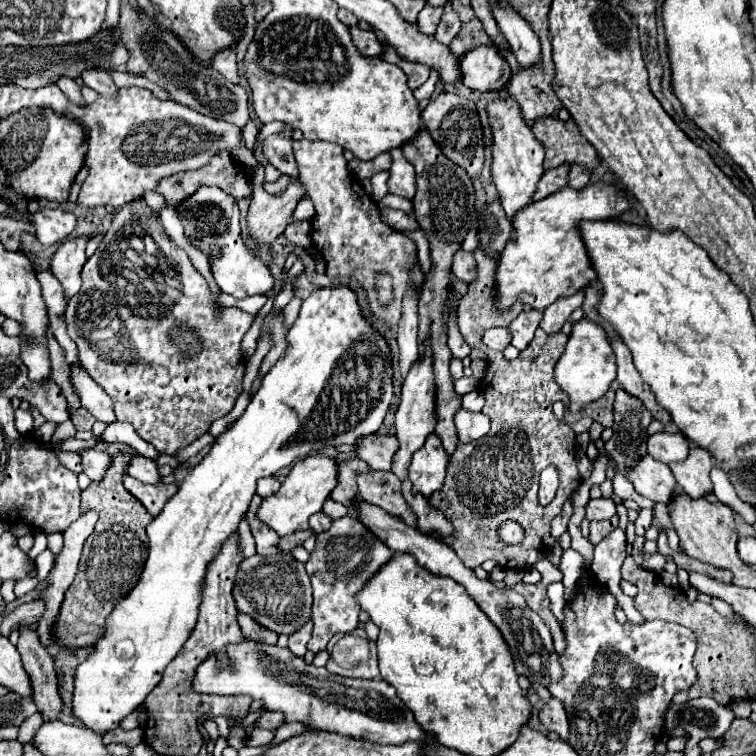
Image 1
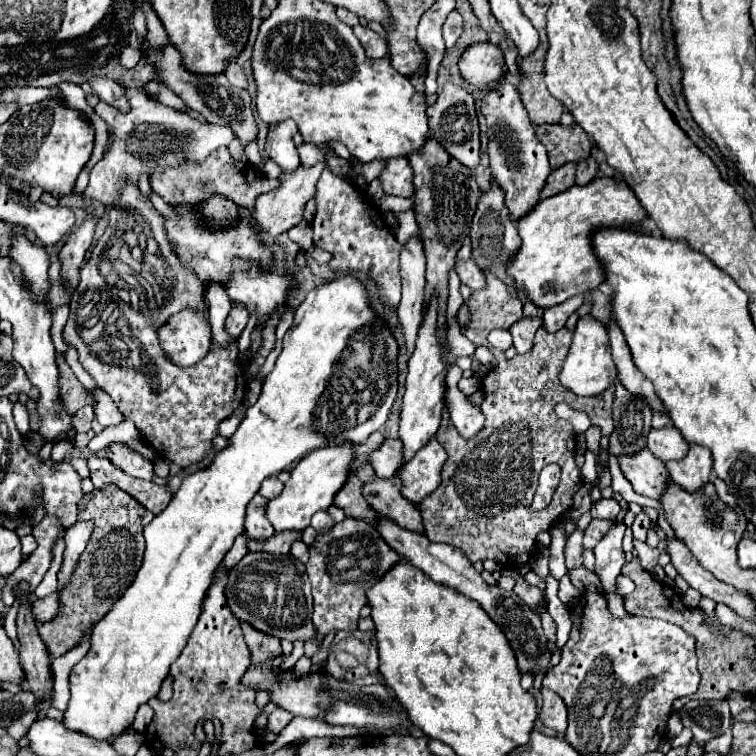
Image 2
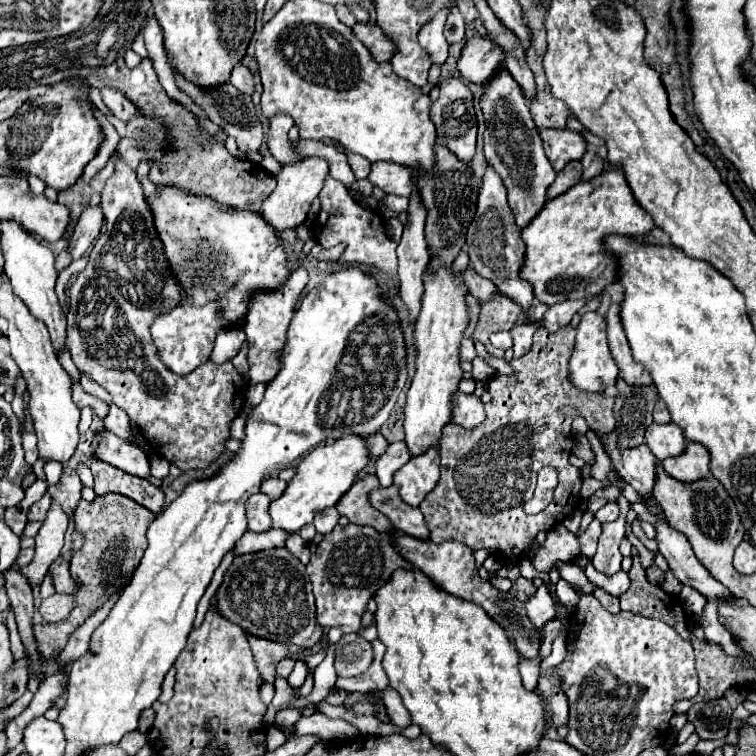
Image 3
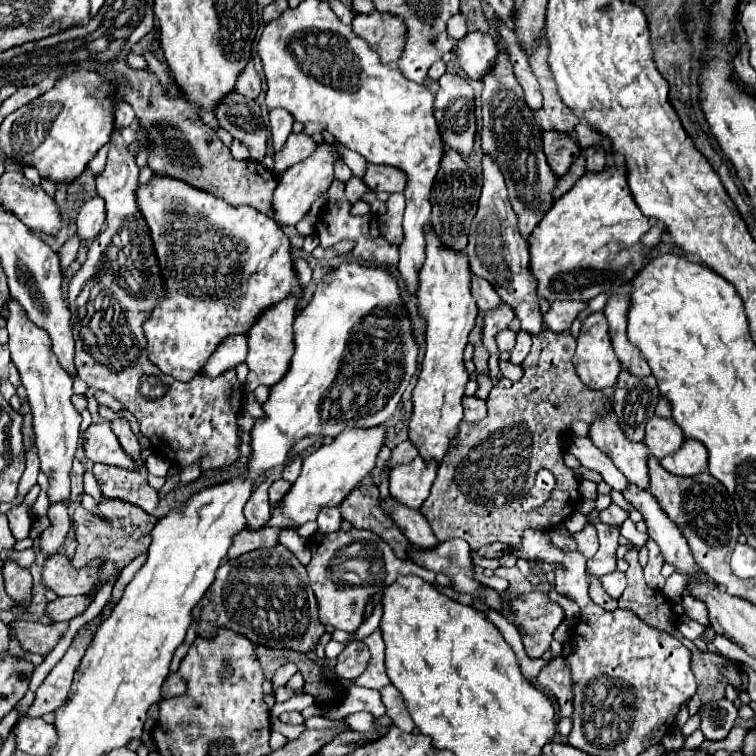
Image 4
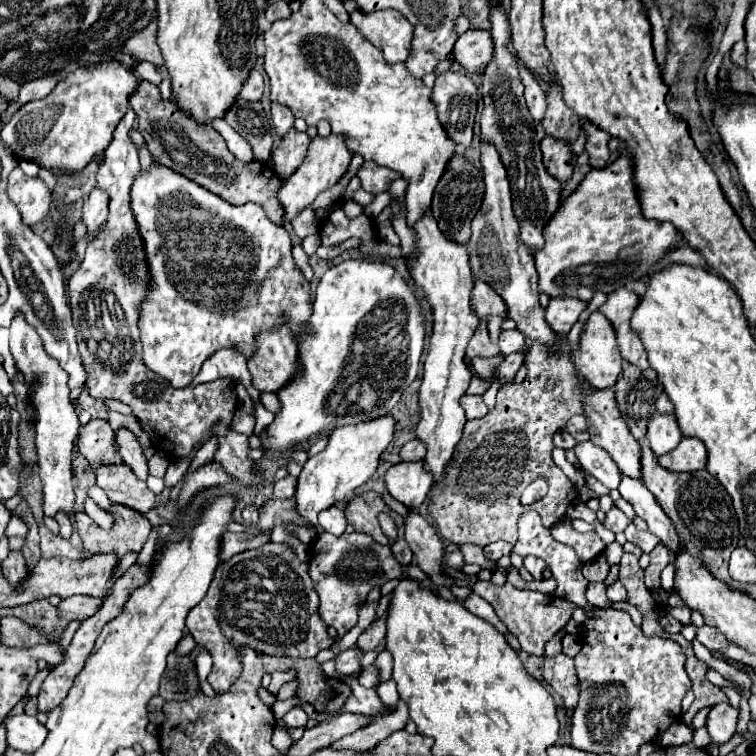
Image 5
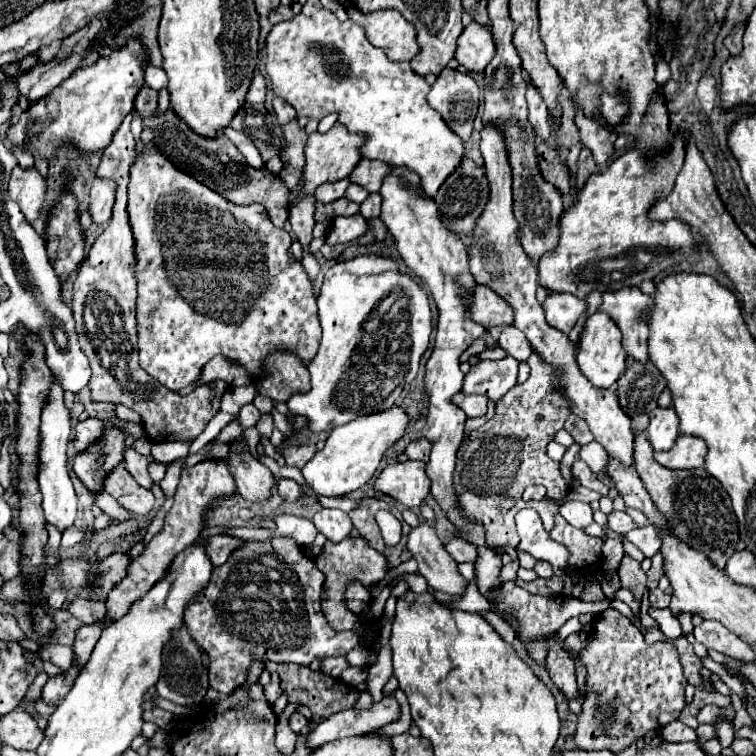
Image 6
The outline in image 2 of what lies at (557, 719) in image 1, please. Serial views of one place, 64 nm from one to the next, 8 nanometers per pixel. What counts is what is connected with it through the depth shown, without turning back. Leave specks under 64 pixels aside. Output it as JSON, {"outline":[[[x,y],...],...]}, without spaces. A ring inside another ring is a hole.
{"outline":[[[542,688],[542,698],[544,704],[540,708],[540,720],[544,726],[556,730],[558,734],[566,732],[566,706],[560,700],[560,696],[556,696],[552,690]]]}

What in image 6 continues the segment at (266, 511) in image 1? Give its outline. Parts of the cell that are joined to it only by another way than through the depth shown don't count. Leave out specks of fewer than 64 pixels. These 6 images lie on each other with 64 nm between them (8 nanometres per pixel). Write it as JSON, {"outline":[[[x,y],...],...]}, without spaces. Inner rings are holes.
{"outline":[[[392,406],[388,412],[380,412],[376,416],[362,416],[352,424],[344,424],[334,428],[326,440],[326,446],[314,454],[314,458],[302,468],[302,476],[310,490],[316,496],[336,498],[350,494],[364,486],[376,472],[384,452],[404,436],[404,428],[408,424],[408,416],[402,408]]]}

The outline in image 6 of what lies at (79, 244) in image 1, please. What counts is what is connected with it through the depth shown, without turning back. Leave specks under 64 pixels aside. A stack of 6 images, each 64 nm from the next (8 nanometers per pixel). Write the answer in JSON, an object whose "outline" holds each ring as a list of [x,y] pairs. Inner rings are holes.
{"outline":[[[96,178],[92,184],[92,190],[90,190],[90,204],[88,204],[92,222],[94,224],[108,222],[112,204],[114,204],[114,184],[108,180]]]}

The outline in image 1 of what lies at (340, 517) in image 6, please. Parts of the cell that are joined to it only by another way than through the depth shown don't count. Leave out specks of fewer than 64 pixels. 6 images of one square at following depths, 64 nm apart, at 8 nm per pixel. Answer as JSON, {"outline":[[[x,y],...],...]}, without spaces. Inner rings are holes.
{"outline":[[[318,512],[318,514],[314,514],[312,518],[310,518],[310,528],[316,532],[316,534],[320,534],[320,532],[326,532],[328,528],[330,528],[330,518],[324,514],[324,512]]]}

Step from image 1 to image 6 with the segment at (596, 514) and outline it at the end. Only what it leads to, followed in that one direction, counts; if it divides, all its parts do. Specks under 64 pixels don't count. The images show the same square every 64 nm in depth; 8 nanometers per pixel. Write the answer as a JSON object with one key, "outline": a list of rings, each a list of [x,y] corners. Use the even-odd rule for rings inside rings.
{"outline":[[[610,512],[608,514],[608,528],[612,532],[618,532],[618,534],[626,534],[628,530],[636,528],[636,524],[632,522],[632,518],[626,514],[626,512]]]}

